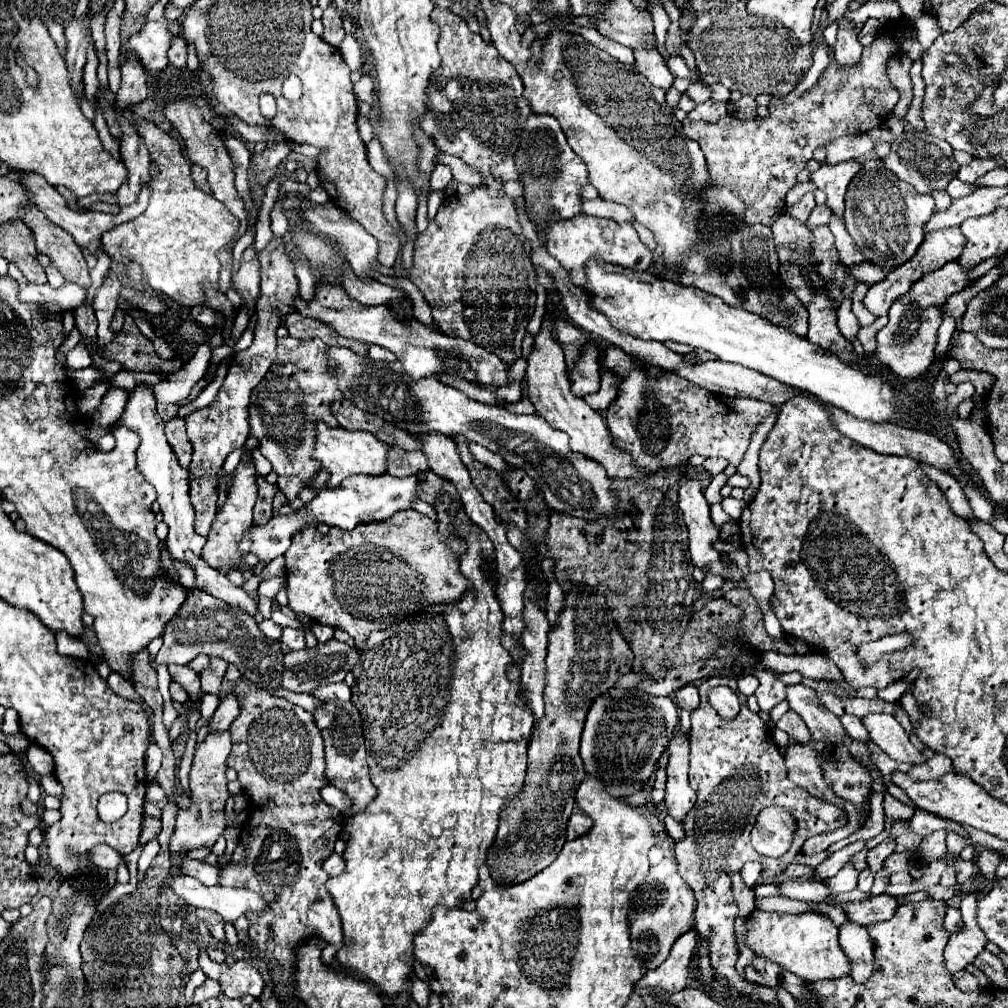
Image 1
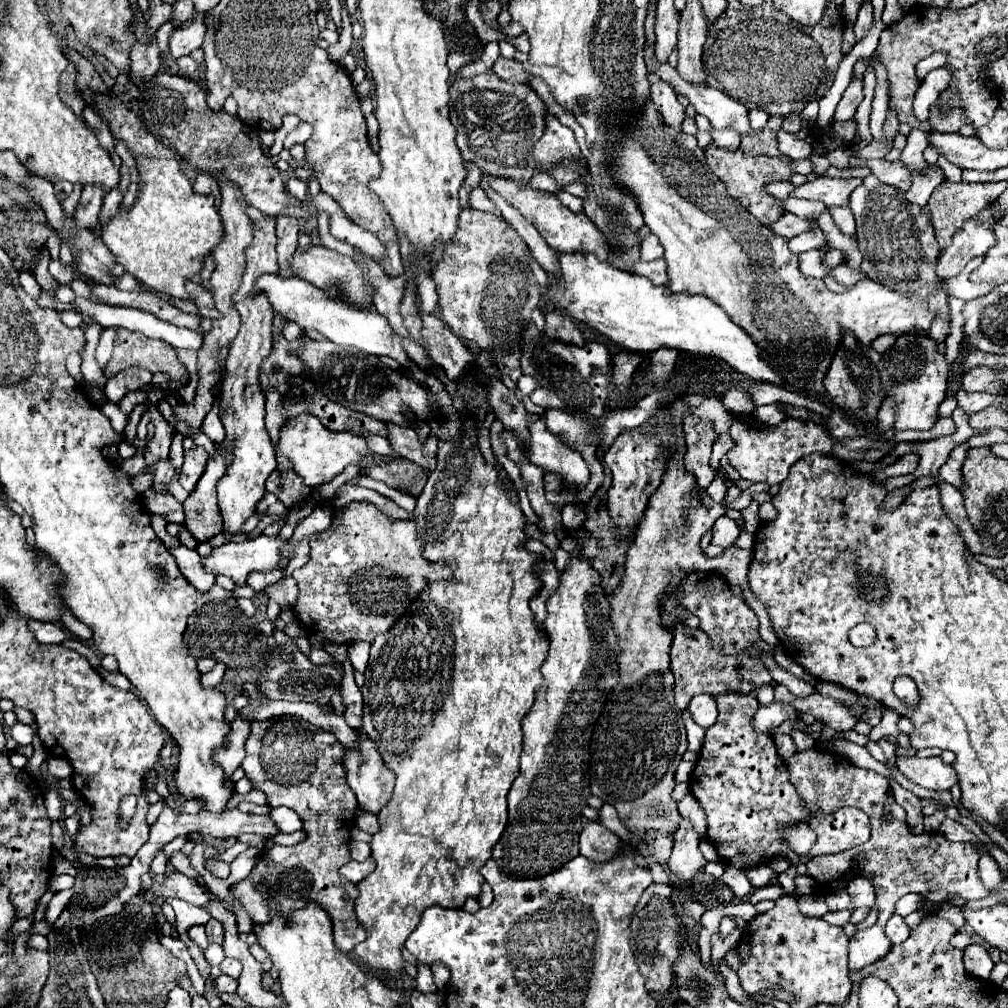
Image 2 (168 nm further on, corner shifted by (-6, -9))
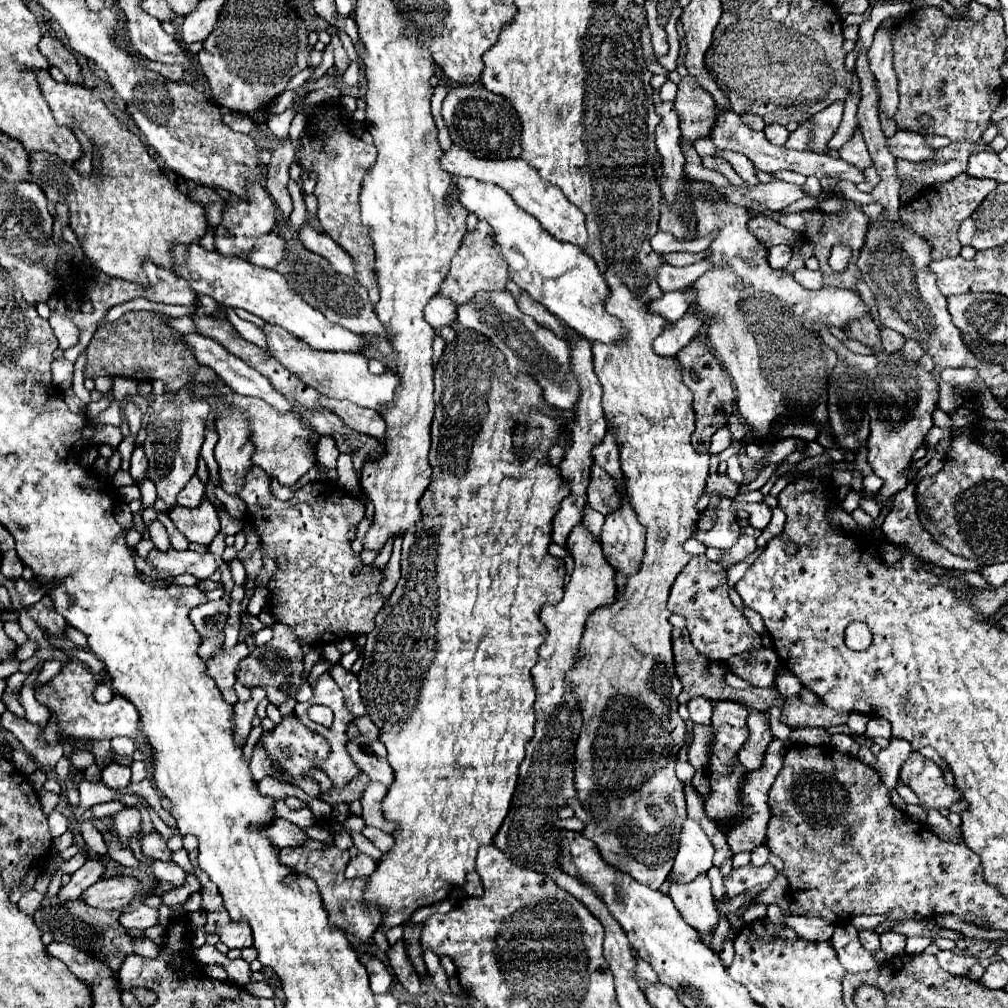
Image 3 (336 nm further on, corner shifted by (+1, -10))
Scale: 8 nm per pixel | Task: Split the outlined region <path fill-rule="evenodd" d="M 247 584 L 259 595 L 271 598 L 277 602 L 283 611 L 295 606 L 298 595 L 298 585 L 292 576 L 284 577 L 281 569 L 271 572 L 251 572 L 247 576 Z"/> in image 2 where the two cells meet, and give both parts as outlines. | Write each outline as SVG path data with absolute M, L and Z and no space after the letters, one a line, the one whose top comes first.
M278 569L268 573L251 572L247 577L247 584L259 595L265 590L265 586L275 584L275 582L278 582L284 575L282 570Z
M292 576L282 577L275 584L265 586L265 590L261 593L265 598L271 598L277 602L283 611L290 610L295 606L298 595L298 585Z

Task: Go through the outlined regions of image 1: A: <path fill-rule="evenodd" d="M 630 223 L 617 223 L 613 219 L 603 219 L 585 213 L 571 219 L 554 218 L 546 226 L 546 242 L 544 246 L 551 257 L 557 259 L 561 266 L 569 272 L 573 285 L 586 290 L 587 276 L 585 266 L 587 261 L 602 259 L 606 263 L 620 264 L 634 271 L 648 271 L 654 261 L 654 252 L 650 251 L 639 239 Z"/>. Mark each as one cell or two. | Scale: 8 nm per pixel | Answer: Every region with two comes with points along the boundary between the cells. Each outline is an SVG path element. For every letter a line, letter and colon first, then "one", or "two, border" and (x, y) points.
A: one

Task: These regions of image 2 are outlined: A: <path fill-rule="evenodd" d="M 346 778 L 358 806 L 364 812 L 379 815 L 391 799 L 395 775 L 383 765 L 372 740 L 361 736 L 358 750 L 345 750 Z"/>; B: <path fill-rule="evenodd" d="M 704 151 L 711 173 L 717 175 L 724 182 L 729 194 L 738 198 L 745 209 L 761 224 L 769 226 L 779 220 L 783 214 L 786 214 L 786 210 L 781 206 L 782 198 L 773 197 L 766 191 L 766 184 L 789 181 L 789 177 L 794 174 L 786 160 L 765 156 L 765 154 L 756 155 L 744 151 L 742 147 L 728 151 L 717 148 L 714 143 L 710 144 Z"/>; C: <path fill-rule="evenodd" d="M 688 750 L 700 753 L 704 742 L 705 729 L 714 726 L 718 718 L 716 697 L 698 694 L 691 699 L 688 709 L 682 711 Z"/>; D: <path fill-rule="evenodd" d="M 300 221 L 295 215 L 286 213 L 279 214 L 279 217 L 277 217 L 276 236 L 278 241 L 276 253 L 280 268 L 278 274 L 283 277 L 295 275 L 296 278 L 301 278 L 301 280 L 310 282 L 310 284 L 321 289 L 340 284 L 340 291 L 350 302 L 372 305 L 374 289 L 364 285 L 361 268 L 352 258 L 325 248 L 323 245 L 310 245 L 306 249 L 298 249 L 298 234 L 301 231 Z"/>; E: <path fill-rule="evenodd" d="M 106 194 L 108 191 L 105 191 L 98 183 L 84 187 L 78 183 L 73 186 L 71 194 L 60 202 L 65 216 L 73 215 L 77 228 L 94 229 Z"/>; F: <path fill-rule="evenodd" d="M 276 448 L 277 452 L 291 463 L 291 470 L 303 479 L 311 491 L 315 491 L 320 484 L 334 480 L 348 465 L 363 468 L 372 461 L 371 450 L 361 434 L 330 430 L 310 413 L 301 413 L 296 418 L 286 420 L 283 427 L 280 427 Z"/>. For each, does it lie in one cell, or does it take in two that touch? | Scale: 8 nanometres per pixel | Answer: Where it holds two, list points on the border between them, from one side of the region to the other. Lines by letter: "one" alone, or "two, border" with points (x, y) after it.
A: one
B: one
C: two, border (688, 709), (687, 711), (691, 717), (704, 729)
D: two, border (297, 249), (293, 252), (289, 262), (292, 274)
E: two, border (84, 187), (81, 190), (80, 200), (73, 214)
F: one

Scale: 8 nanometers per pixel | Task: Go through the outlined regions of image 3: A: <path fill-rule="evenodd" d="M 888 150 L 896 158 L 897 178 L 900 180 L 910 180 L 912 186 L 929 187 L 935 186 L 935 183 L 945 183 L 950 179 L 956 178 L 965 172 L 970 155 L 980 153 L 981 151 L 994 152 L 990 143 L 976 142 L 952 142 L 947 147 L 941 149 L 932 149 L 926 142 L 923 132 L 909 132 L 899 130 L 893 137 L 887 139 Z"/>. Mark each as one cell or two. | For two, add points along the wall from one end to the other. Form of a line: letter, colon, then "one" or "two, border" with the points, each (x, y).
A: two, border (936, 150), (935, 157), (931, 159), (912, 161), (896, 158)

